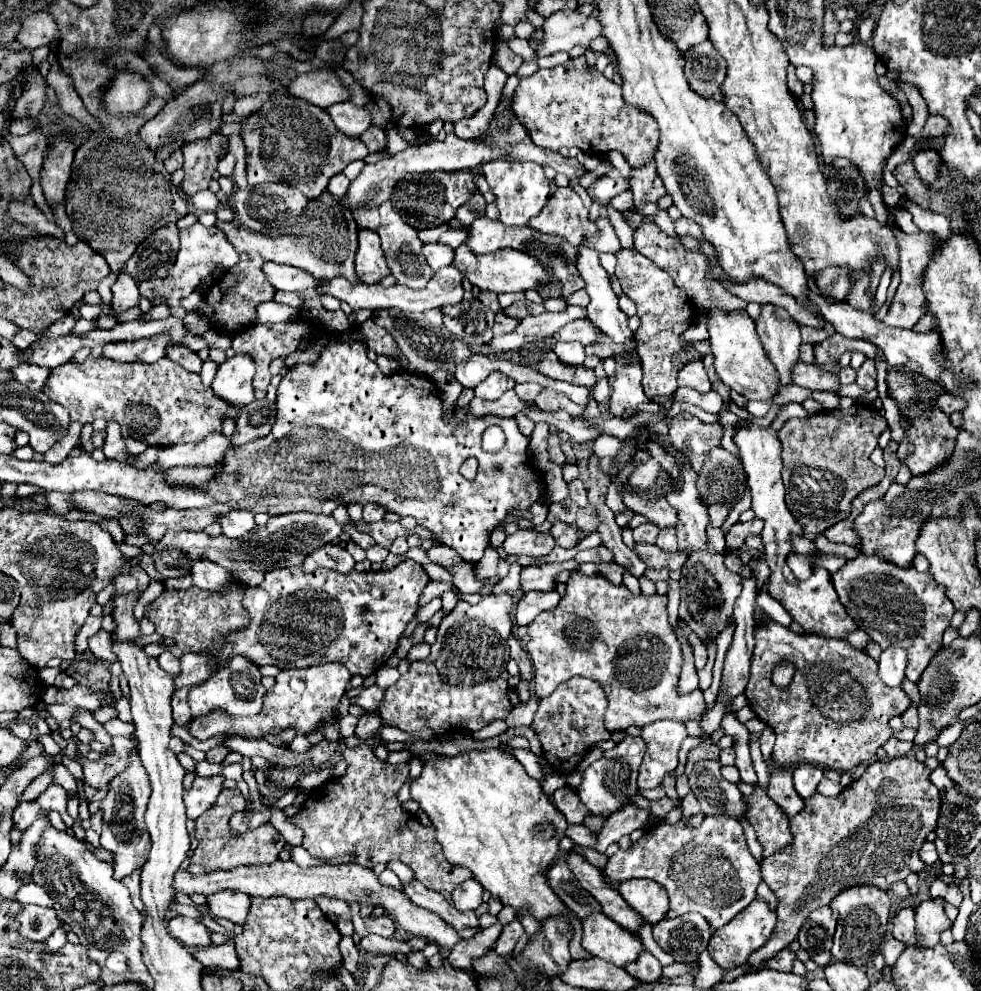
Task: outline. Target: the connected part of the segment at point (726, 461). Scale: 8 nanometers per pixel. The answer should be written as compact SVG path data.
M713 446L709 450L711 454L711 468L705 468L705 462L701 466L701 472L697 476L697 490L701 496L701 502L705 506L721 504L721 506L735 506L747 486L747 474L743 470L739 454L727 452L723 446Z

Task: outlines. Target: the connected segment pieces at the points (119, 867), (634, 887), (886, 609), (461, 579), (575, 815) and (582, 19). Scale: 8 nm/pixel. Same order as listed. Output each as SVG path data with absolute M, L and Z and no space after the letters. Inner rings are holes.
M133 750L133 752L129 752L129 768L125 772L121 772L119 776L111 778L109 790L107 790L105 798L101 800L103 826L105 826L101 832L101 846L115 854L113 870L115 870L117 880L131 874L149 856L151 838L145 828L143 814L145 814L150 795L151 786L147 782L147 772L143 770L143 764L139 762L139 754Z
M627 880L619 884L623 900L647 922L657 924L669 910L669 898L663 886L651 880Z
M863 554L835 572L833 584L839 602L873 642L883 650L889 646L901 646L907 650L907 678L919 682L923 670L935 656L935 650L941 648L941 636L955 614L953 602L947 598L943 586L939 586L929 572L921 574L915 568L897 568L879 562L877 558L863 558Z
M463 562L463 564L455 566L451 572L453 572L453 576L455 576L453 586L455 586L461 594L481 592L481 584L483 584L483 582L481 582L481 580L475 580L475 574L473 574L473 564Z
M559 788L553 794L553 802L559 808L559 812L567 818L569 824L581 824L583 818L587 816L587 808L581 804L579 796L571 788Z
M563 10L551 14L545 24L545 40L537 46L539 56L549 56L553 52L571 52L575 46L589 46L593 38L601 36L601 22L593 16L585 16L577 10Z

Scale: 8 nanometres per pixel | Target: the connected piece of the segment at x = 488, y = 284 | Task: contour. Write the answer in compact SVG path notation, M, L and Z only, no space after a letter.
M459 246L455 250L455 268L467 272L467 280L473 286L479 286L481 290L493 290L493 292L525 292L525 290L537 290L543 298L561 298L561 288L559 280L551 276L547 266L543 266L537 258L531 254L513 250L513 248L503 248L497 250L495 254L471 254L467 246Z

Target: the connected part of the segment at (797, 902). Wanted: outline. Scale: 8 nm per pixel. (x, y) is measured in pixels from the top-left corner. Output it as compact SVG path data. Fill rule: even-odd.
M915 756L877 760L865 770L865 774L857 782L849 784L839 798L827 798L821 794L815 794L815 798L807 798L805 808L791 820L791 850L767 856L761 862L763 880L779 898L779 908L777 926L769 942L763 948L755 950L747 960L749 972L761 970L767 960L771 960L777 952L797 940L801 924L809 918L809 914L821 906L829 906L835 894L841 894L843 890L861 884L889 890L889 886L893 886L897 880L905 880L907 874L927 870L927 864L919 858L919 848L925 844L927 834L935 830L941 810L939 790L929 776L931 770L923 762L917 762Z

